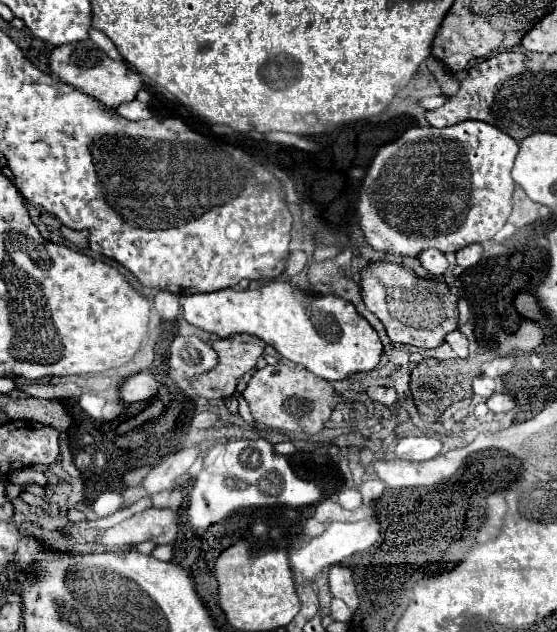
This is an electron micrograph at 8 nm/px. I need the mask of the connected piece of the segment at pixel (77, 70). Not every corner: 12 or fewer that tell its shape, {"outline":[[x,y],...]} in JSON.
{"outline":[[93,41],[53,49],[49,71],[115,109],[141,75]]}

